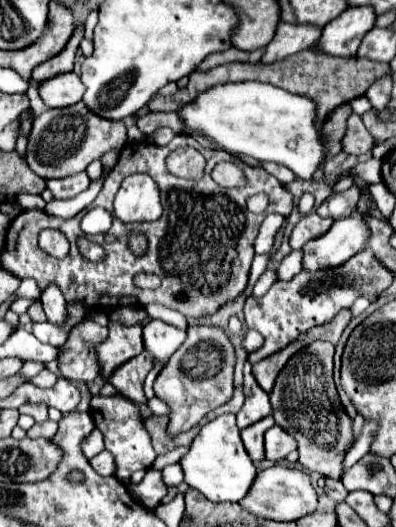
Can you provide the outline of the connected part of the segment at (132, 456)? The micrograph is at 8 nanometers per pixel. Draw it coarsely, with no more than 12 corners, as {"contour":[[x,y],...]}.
{"contour":[[94,396],[90,412],[116,460],[116,478],[156,460],[140,408]]}

